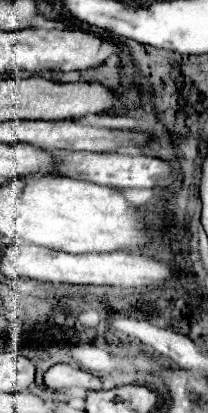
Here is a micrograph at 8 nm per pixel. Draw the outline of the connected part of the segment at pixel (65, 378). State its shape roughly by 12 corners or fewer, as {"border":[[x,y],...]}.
{"border":[[56,364],[44,374],[48,388],[78,386],[102,390],[102,380],[70,364]]}

